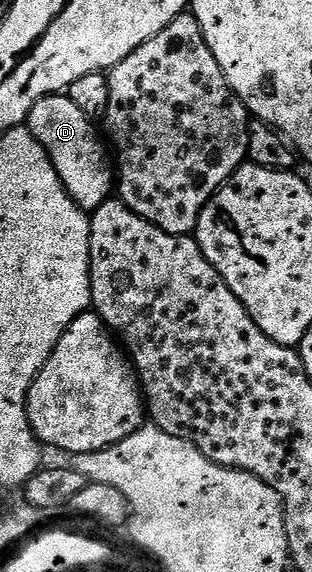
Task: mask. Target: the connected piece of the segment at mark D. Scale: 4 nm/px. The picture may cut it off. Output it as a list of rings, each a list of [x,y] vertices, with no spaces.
[[[56,94],[53,96],[42,96],[41,99],[39,99],[38,102],[34,104],[34,106],[31,107],[31,113],[27,116],[27,122],[26,127],[30,128],[31,133],[33,134],[33,138],[37,138],[37,142],[40,144],[40,146],[45,150],[45,154],[49,159],[51,160],[51,165],[55,167],[57,170],[57,174],[61,178],[61,182],[63,183],[63,188],[66,192],[68,192],[71,197],[73,198],[73,202],[75,205],[81,209],[82,212],[85,213],[93,213],[96,212],[99,207],[101,207],[102,204],[104,204],[107,200],[112,199],[113,196],[113,168],[110,163],[107,164],[105,161],[103,161],[103,144],[104,141],[101,139],[99,141],[99,136],[97,133],[95,133],[96,125],[90,120],[88,116],[85,114],[81,114],[81,110],[77,110],[77,106],[73,106],[73,102],[70,100],[70,98],[67,97],[65,94]]]

